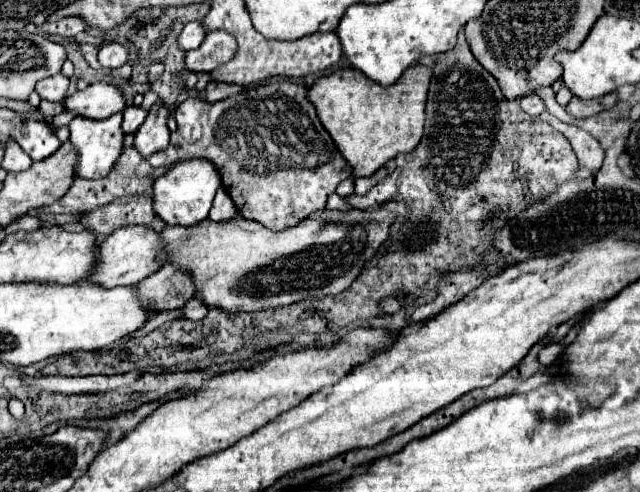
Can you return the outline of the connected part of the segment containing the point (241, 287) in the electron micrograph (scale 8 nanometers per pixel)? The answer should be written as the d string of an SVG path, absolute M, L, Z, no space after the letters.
M386 209L372 211L328 211L312 213L308 221L302 221L296 227L284 231L270 231L264 225L248 219L234 219L226 223L214 223L204 219L194 227L164 227L162 235L166 241L166 249L158 255L158 259L166 259L166 263L178 263L184 271L190 271L196 295L208 307L220 307L224 311L262 311L274 309L282 305L290 305L296 301L336 295L350 287L350 283L360 275L366 263L376 255L380 245L388 239L390 225L396 221L396 215Z

